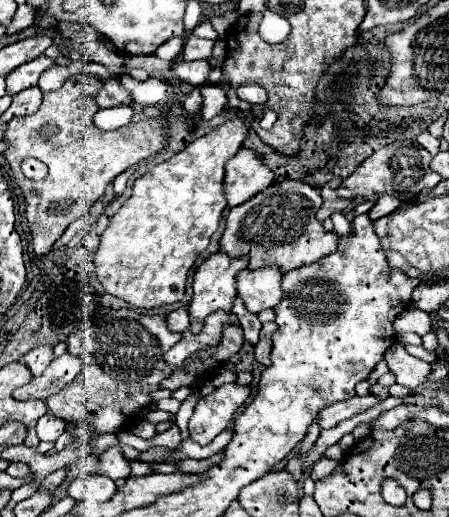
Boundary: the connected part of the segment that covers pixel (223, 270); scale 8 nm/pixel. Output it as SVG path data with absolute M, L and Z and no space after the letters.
M216 252L212 254L194 274L194 294L192 294L192 300L190 300L190 306L188 306L188 312L190 312L190 330L192 332L200 332L202 324L204 324L204 318L216 310L226 310L230 312L232 308L232 298L236 296L236 276L240 270L244 270L248 266L248 258L246 256L240 256L240 258L230 258L226 256L224 252Z

